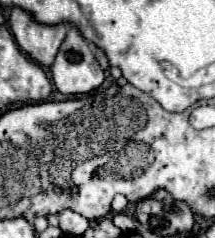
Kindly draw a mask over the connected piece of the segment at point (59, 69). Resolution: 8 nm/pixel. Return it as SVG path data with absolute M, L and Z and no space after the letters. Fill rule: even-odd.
M69 27L67 37L51 65L53 83L63 95L83 95L101 87L105 75L91 51L91 45L81 37L77 27Z

